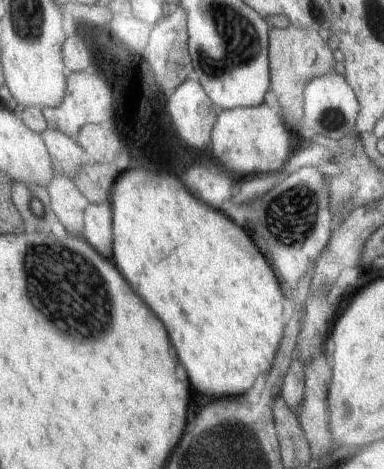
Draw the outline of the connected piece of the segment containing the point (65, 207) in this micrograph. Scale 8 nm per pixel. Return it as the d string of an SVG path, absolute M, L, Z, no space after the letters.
M56 175L48 189L52 195L52 207L70 231L70 235L82 235L86 223L86 209L92 205L92 201L80 191L76 181L66 175Z

